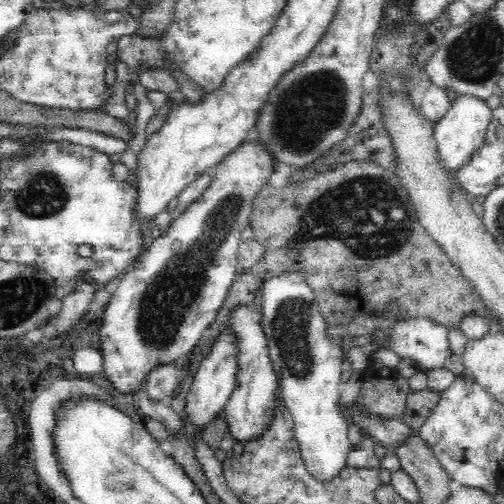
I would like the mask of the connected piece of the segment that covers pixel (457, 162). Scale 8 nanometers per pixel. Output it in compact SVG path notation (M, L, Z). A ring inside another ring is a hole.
M460 97L453 101L448 112L436 123L435 137L444 165L450 172L462 170L472 162L472 155L484 144L491 109L486 102L474 97Z

